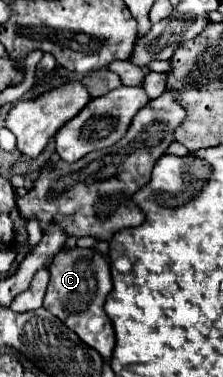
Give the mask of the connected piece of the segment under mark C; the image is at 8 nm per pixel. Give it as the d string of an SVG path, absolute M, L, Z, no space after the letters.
M70 247L62 249L54 257L48 271L50 281L44 297L44 309L56 315L68 329L72 329L86 345L94 347L104 359L110 359L114 349L114 329L102 309L106 295L112 291L108 261L92 249Z

